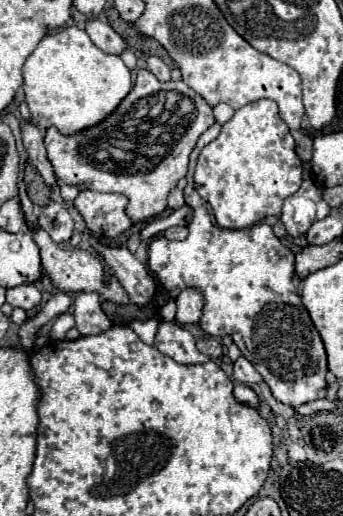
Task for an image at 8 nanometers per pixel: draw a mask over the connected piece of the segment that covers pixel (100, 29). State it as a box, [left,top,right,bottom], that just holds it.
[86,18,126,54]

